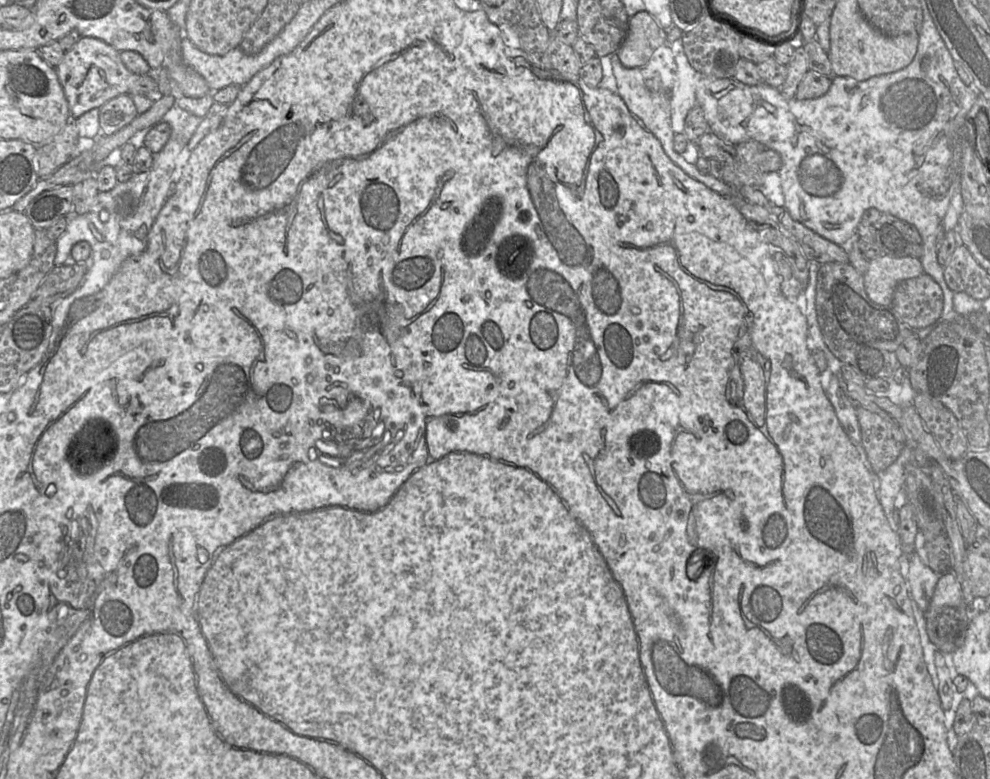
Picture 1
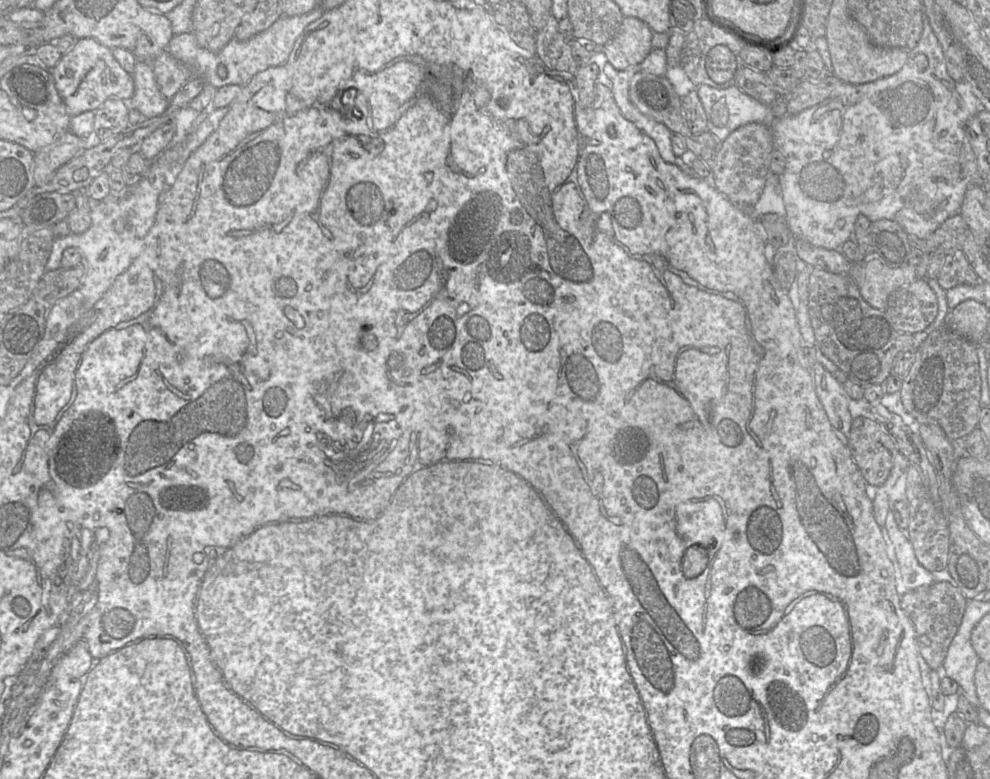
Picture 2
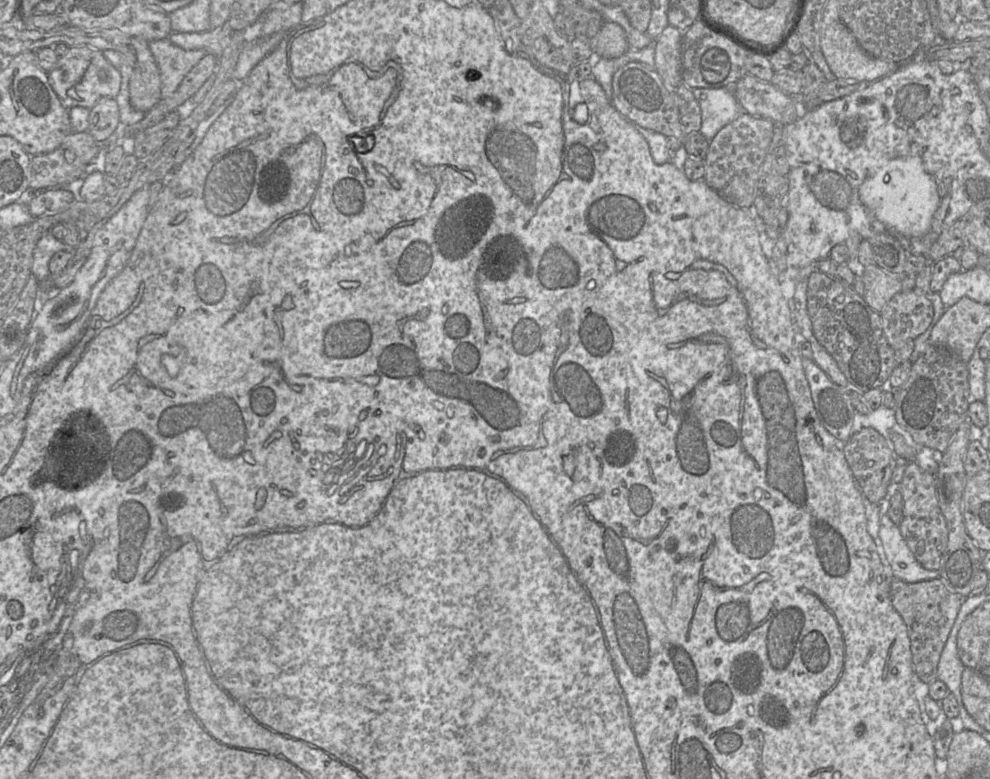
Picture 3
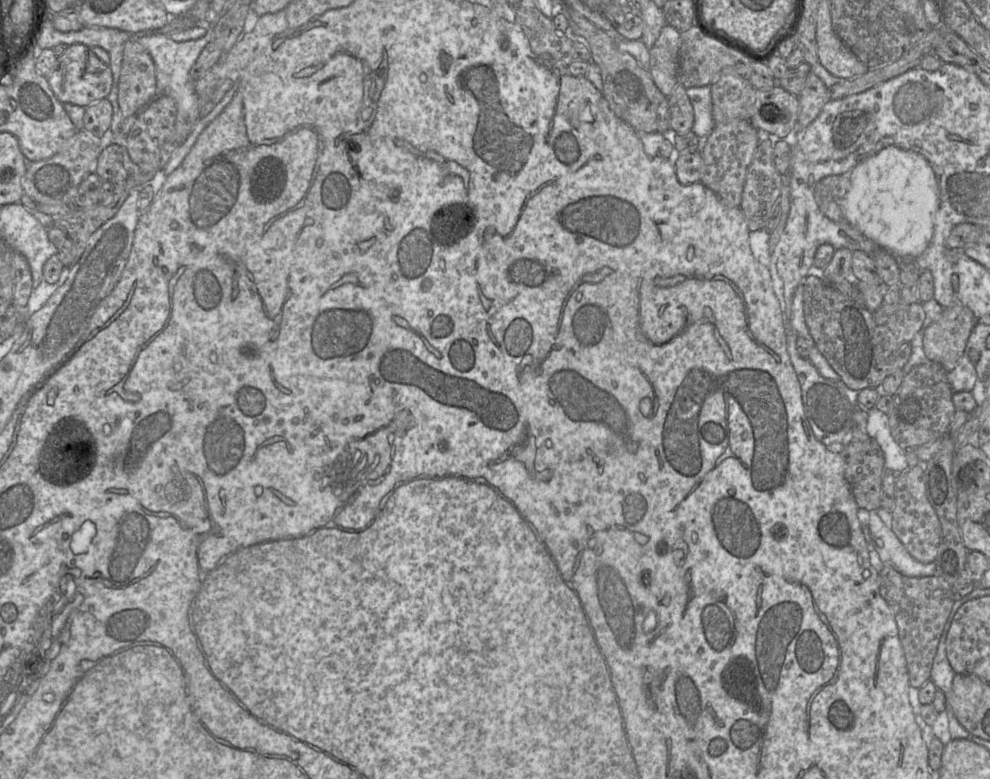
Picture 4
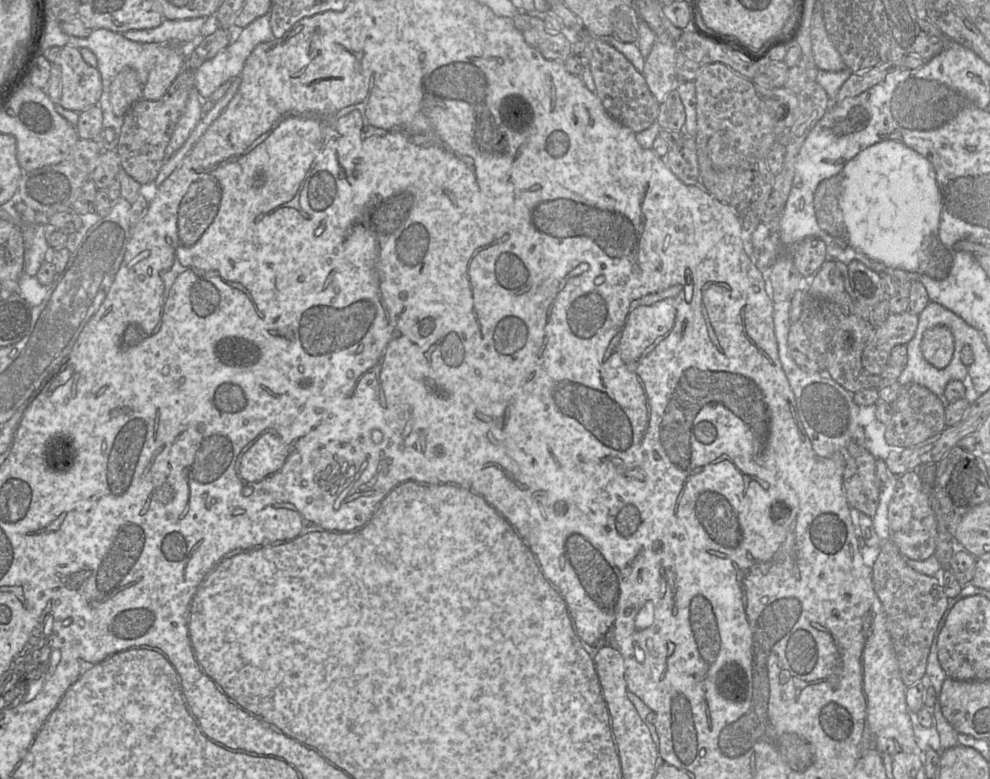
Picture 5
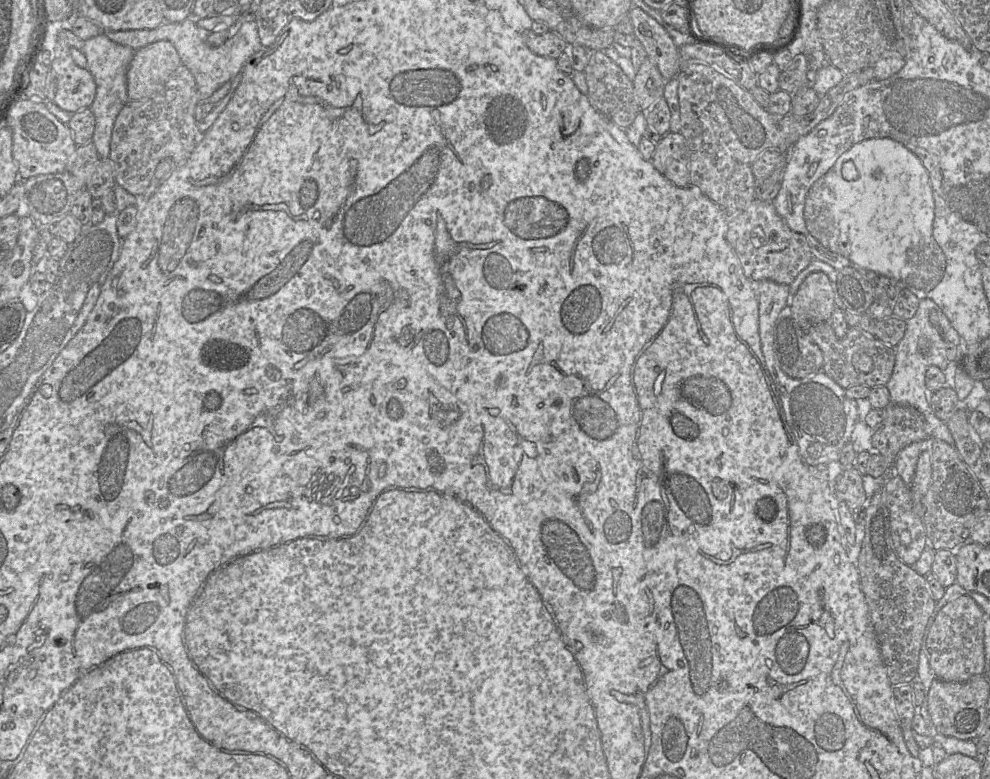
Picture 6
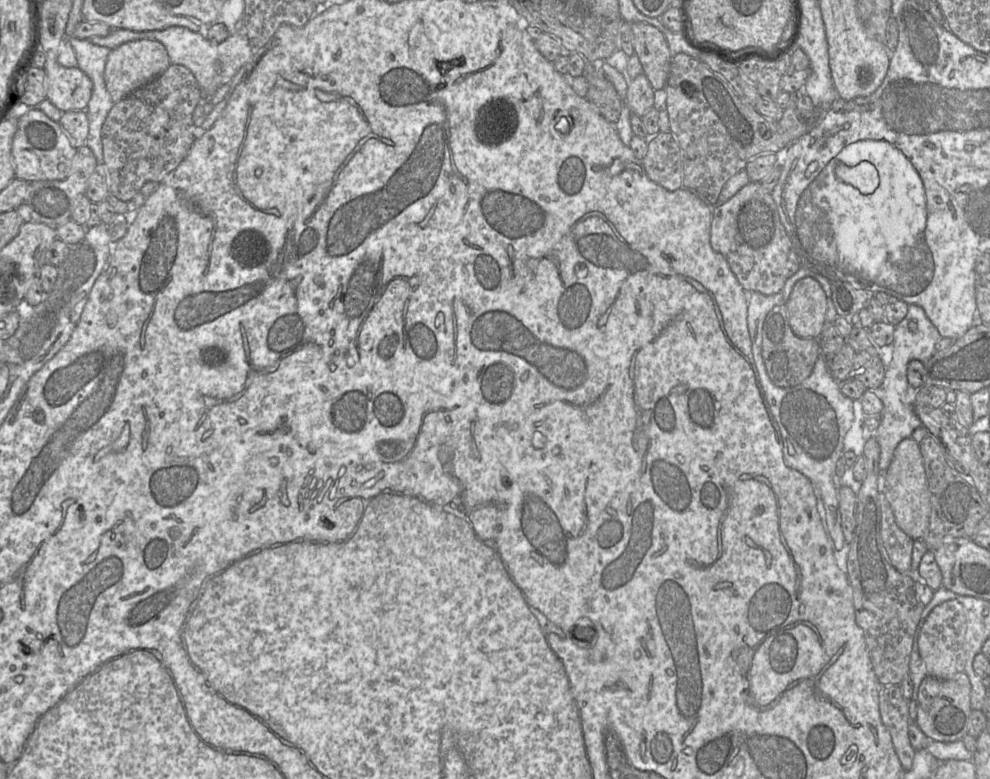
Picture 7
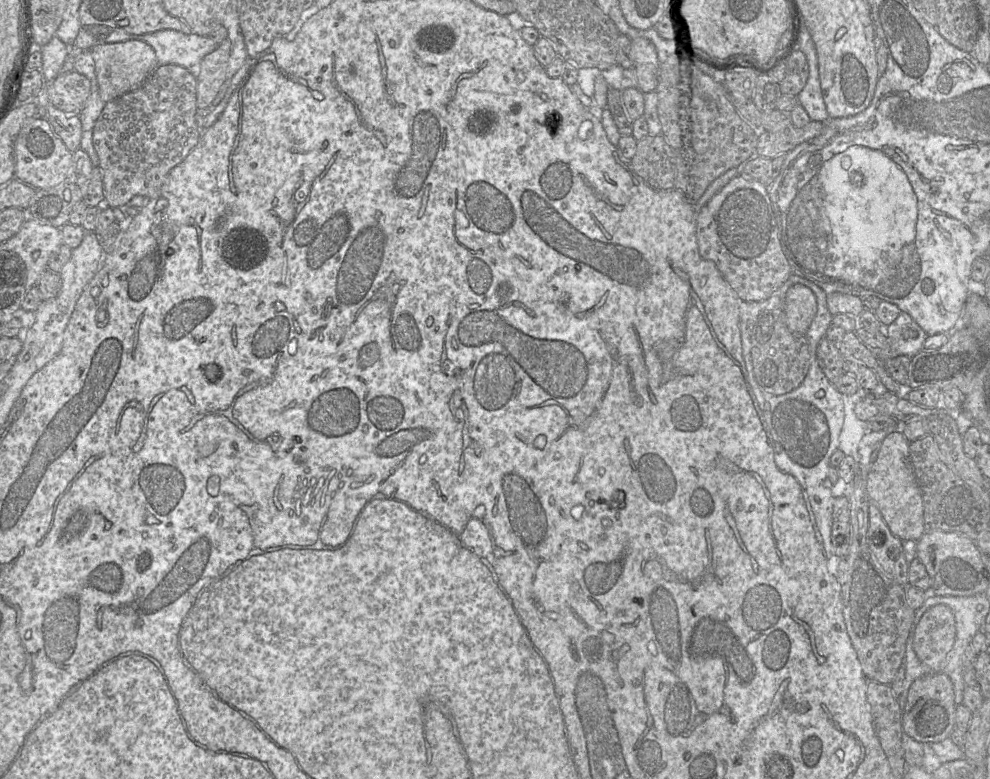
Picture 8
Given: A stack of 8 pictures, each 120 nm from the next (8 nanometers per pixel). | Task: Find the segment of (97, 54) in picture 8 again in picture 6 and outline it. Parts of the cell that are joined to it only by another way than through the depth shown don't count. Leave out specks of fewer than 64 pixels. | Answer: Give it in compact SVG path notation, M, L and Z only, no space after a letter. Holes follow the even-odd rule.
M157 41L135 50L126 73L128 99L153 96L181 64L176 48L169 41Z

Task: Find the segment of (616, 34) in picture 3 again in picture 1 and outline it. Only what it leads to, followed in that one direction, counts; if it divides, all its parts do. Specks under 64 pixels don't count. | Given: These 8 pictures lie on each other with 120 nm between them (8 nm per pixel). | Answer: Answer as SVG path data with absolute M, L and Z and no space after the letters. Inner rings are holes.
M638 12L630 17L627 35L616 54L625 68L643 67L648 63L654 51L666 43L666 30L649 13Z

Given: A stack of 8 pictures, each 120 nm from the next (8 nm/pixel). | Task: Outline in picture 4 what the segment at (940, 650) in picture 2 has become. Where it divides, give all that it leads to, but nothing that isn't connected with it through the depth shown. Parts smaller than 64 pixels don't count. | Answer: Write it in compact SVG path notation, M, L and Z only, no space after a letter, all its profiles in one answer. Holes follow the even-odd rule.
M884 564L878 578L880 594L892 609L898 626L906 657L909 684L919 689L930 680L940 638L954 602L959 599L958 595L951 585L937 575L909 577L889 564Z

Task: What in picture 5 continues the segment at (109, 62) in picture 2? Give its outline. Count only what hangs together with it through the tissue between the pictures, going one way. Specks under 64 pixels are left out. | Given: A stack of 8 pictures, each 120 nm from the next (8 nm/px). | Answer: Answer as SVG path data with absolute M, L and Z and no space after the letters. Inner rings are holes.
M72 46L62 47L58 57L52 62L50 78L45 88L51 101L66 110L80 113L99 103L102 89L102 79L98 69L85 62L79 49Z

